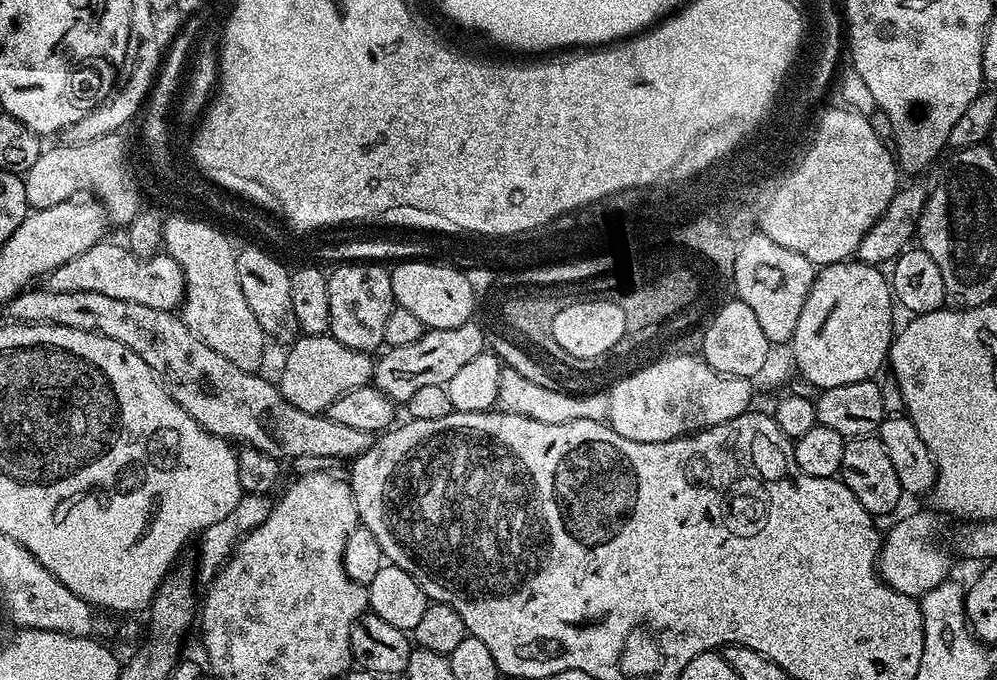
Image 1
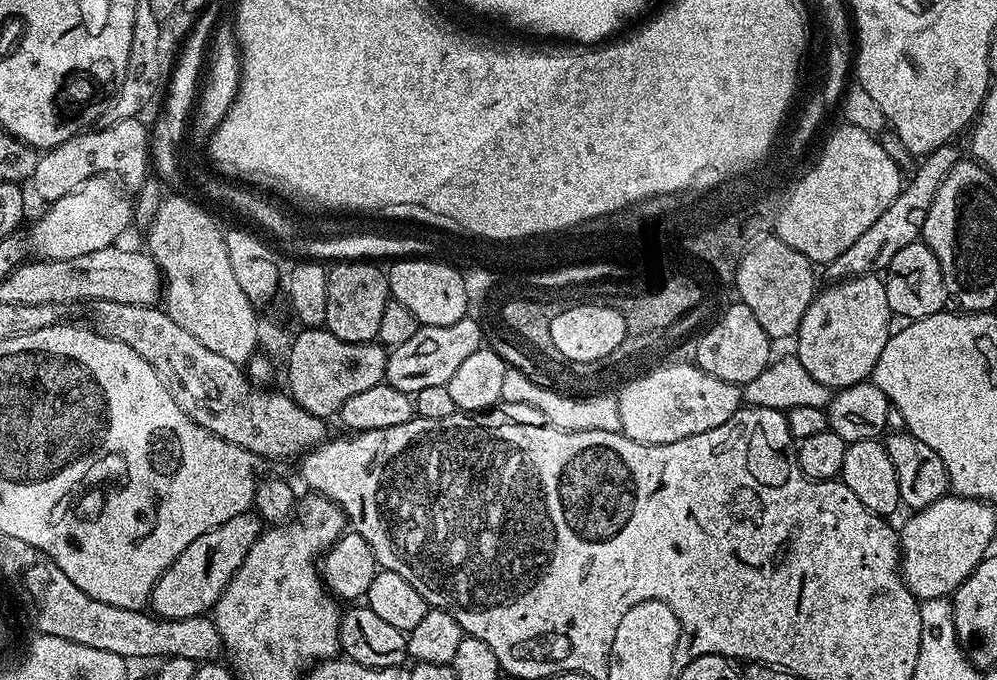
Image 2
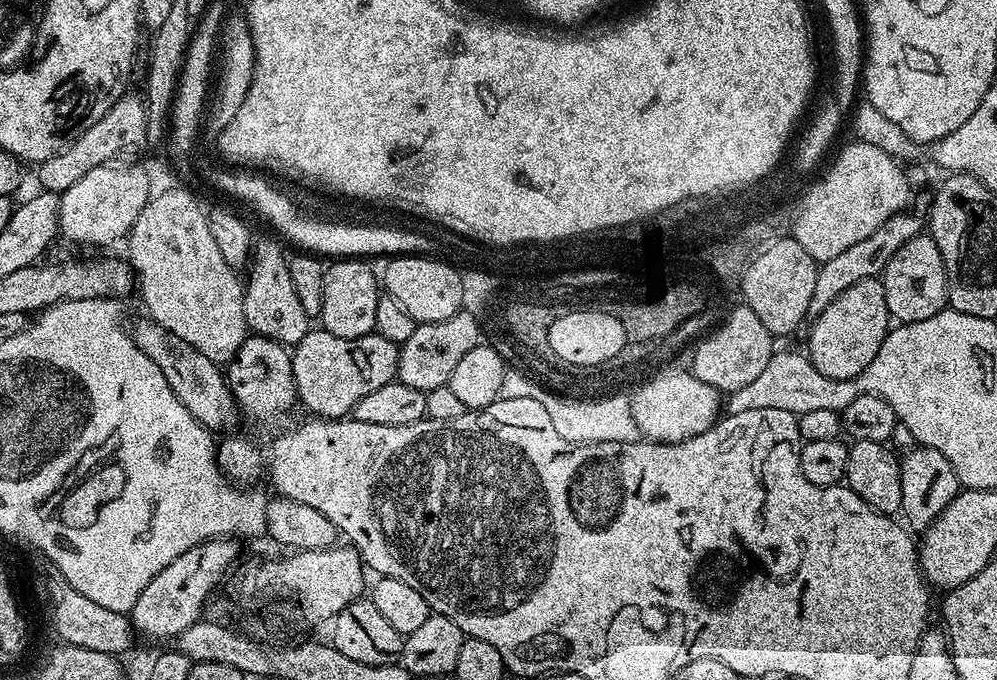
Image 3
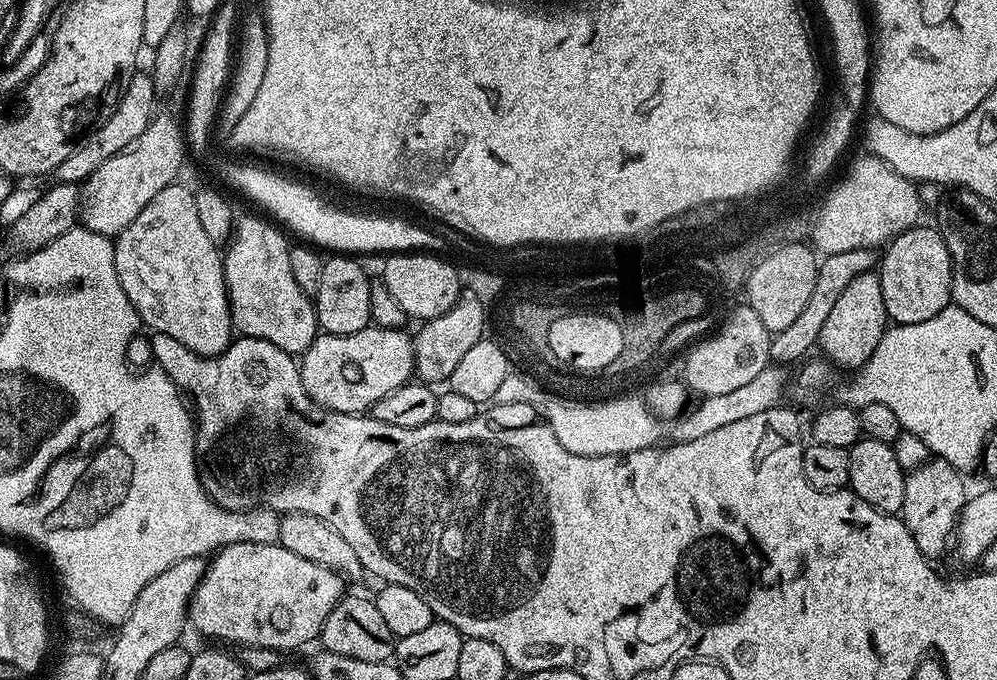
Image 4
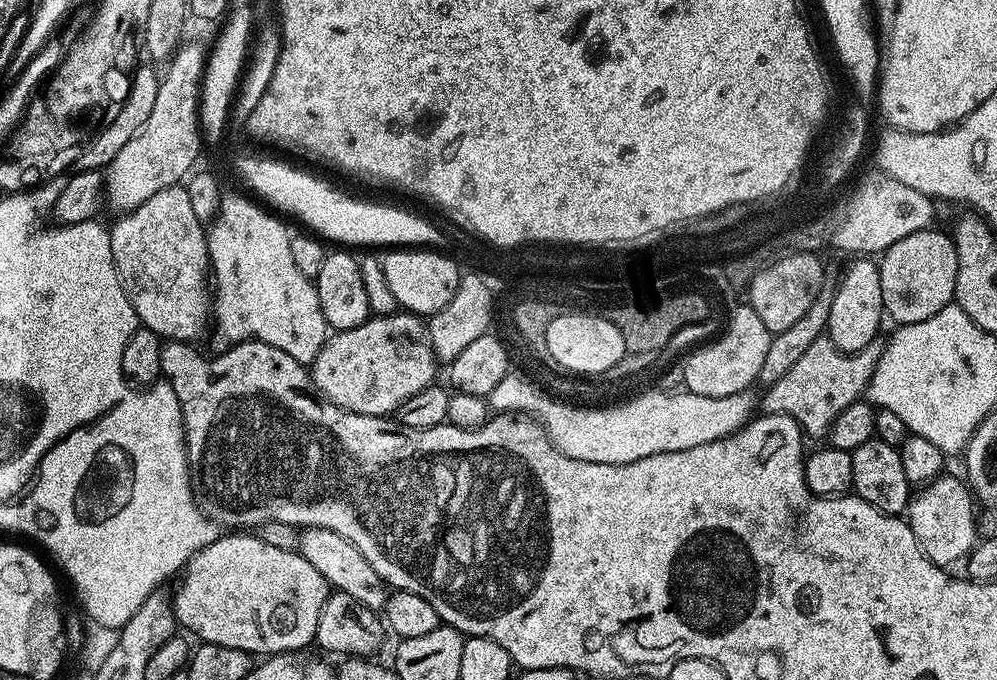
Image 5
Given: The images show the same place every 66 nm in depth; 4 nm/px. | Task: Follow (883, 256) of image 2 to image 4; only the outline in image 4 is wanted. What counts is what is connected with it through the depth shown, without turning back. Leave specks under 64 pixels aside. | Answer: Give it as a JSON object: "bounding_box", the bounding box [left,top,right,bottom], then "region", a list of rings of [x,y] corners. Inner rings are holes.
{"bounding_box":[770,248,877,366],"region":[[[870,248],[825,255],[817,263],[814,290],[810,294],[810,302],[806,302],[806,310],[802,310],[802,314],[798,314],[796,321],[791,326],[786,326],[786,330],[773,335],[770,346],[771,363],[776,366],[789,366],[788,364],[796,363],[799,365],[809,355],[807,352],[819,345],[822,326],[826,326],[826,318],[830,314],[830,309],[834,307],[834,302],[838,302],[842,290],[846,290],[846,286],[850,286],[850,282],[854,282],[854,278],[873,271],[877,264],[877,253]]]}

